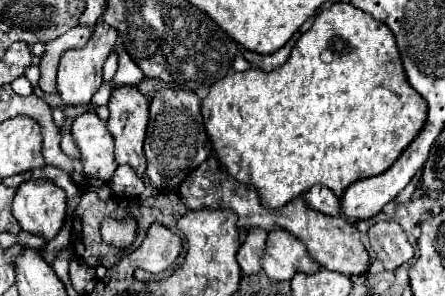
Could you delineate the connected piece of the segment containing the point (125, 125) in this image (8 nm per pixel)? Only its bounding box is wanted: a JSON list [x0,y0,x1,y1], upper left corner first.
[108,86,150,176]

